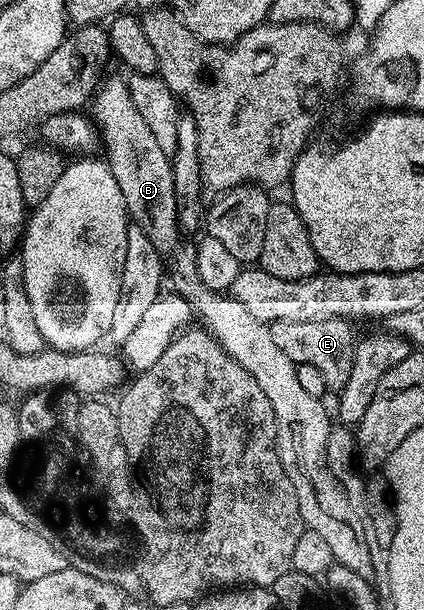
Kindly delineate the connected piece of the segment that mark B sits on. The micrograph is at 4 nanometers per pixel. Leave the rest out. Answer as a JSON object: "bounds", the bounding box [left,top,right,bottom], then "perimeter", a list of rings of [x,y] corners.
{"bounds":[90,76,373,577],"perimeter":[[[110,76],[97,87],[90,100],[90,109],[92,108],[93,113],[91,112],[91,115],[94,117],[94,127],[102,148],[104,144],[103,159],[118,182],[118,190],[122,190],[122,198],[126,202],[126,210],[131,223],[139,224],[142,230],[146,230],[150,242],[154,242],[154,246],[162,254],[168,254],[168,251],[172,251],[172,266],[170,262],[171,291],[175,295],[183,297],[187,304],[192,305],[193,313],[199,320],[201,318],[205,326],[208,327],[205,328],[207,335],[220,344],[226,350],[226,354],[233,356],[250,373],[254,378],[254,382],[258,382],[258,386],[262,388],[262,394],[266,394],[266,398],[270,398],[270,406],[274,410],[274,418],[276,419],[280,459],[286,462],[286,471],[296,491],[298,502],[301,504],[300,515],[304,517],[305,525],[311,531],[322,534],[322,539],[330,545],[330,554],[335,563],[350,566],[350,570],[354,570],[354,574],[371,577],[373,575],[372,548],[368,545],[370,536],[366,531],[365,521],[354,518],[354,513],[350,510],[350,502],[346,502],[346,494],[340,489],[340,484],[328,469],[328,463],[326,462],[326,438],[330,438],[332,431],[330,423],[328,424],[328,412],[324,409],[323,403],[325,401],[314,394],[306,394],[305,388],[298,383],[297,364],[290,362],[290,358],[286,358],[286,354],[282,354],[281,348],[274,342],[272,329],[269,325],[264,324],[258,318],[254,318],[250,314],[250,310],[246,310],[246,306],[242,306],[237,300],[233,300],[229,295],[213,292],[211,288],[207,288],[200,281],[200,275],[197,274],[195,247],[189,246],[187,248],[186,245],[180,244],[180,227],[182,227],[182,224],[180,211],[176,208],[170,153],[162,150],[162,146],[158,146],[150,126],[146,126],[142,114],[138,114],[137,108],[134,107],[134,98],[130,98],[127,79],[121,78],[119,80],[116,76]]]}

